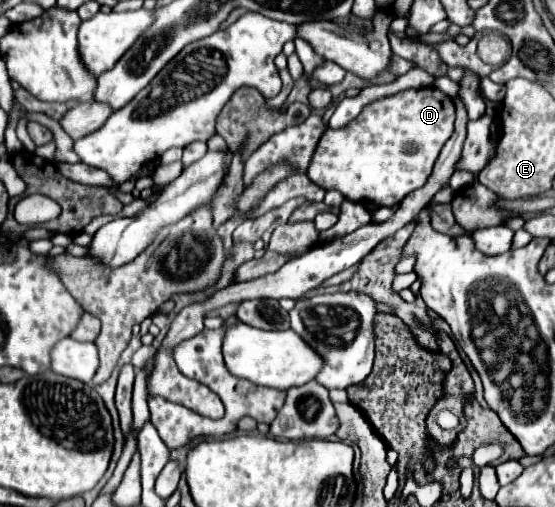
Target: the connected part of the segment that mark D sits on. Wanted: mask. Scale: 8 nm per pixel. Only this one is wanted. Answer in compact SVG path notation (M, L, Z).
M421 87L421 89L405 89L389 97L381 97L363 107L363 111L349 121L341 129L327 129L323 139L317 145L317 151L311 159L307 177L325 191L339 191L345 199L355 203L377 203L385 207L397 205L405 195L419 189L427 175L431 175L431 167L453 133L455 121L455 105L449 95L439 91L437 87Z

